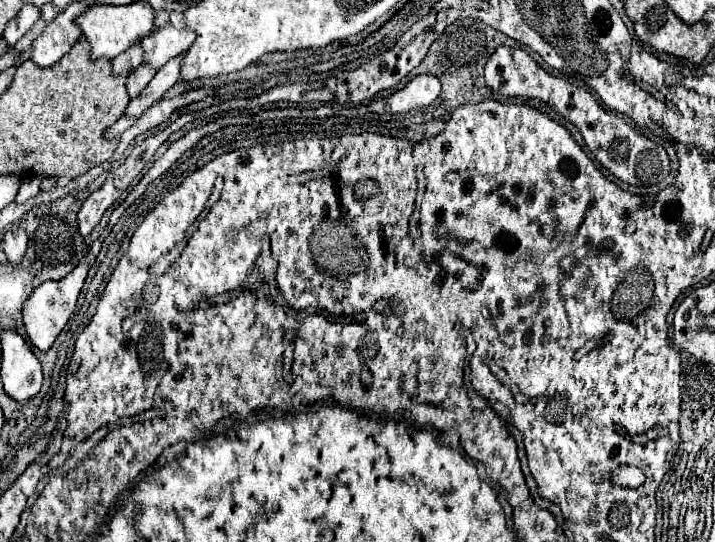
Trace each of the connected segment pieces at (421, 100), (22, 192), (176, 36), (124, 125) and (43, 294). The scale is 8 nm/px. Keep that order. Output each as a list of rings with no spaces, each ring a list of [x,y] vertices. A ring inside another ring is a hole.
[[[417,76],[403,90],[387,98],[387,110],[391,114],[405,114],[415,108],[423,108],[435,102],[441,92],[441,84],[435,76]]]
[[[39,175],[28,176],[21,185],[19,192],[15,197],[15,202],[24,203],[27,201],[27,198],[35,197],[39,193],[44,178],[44,176],[39,177]]]
[[[173,24],[165,28],[157,28],[149,38],[141,42],[143,48],[143,64],[149,64],[155,72],[165,66],[171,58],[185,54],[193,46],[195,38],[191,30],[177,30]]]
[[[123,115],[115,124],[109,127],[105,133],[107,139],[119,137],[125,130],[133,125],[135,118]]]
[[[83,260],[73,272],[69,272],[65,278],[55,280],[55,282],[45,282],[43,286],[39,286],[37,290],[33,290],[33,294],[27,298],[27,302],[23,304],[23,324],[25,330],[29,334],[29,340],[33,346],[37,346],[41,352],[47,352],[51,348],[51,344],[55,342],[55,338],[59,336],[59,332],[65,328],[67,320],[71,318],[79,292],[83,288],[83,282],[87,278],[89,272],[89,264],[87,260]]]

